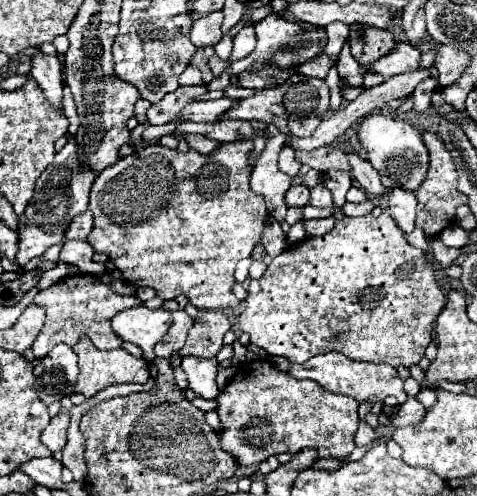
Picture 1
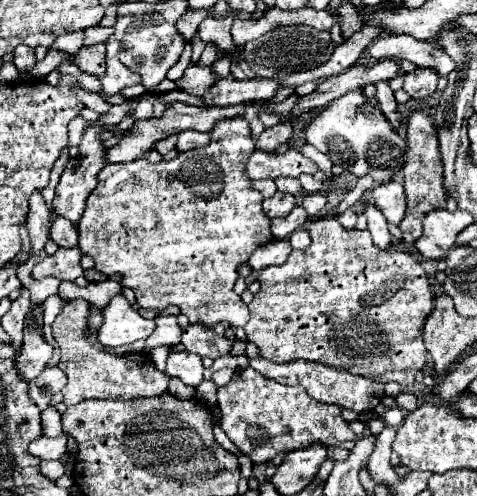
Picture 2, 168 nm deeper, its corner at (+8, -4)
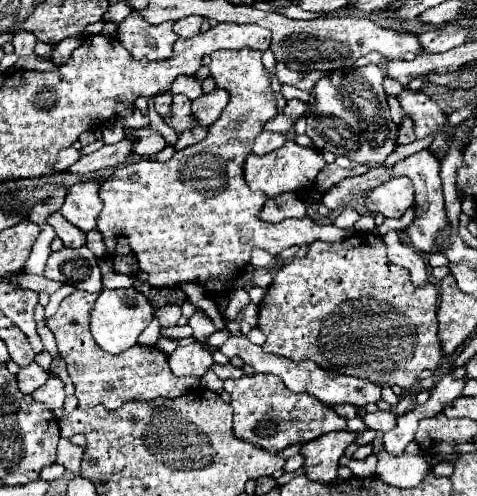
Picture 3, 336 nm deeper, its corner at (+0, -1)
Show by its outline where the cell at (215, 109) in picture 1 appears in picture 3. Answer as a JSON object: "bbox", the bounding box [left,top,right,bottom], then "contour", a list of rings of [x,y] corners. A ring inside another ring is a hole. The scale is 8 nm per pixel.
{"bbox":[60,179,102,233],"contour":[[[96,179],[70,185],[64,205],[60,209],[60,213],[84,233],[96,227],[96,217],[102,209],[102,201],[98,199],[98,187],[100,183]]]}

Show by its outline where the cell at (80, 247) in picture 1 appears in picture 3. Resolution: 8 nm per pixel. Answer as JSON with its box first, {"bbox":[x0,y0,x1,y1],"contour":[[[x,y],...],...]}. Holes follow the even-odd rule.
{"bbox":[44,247,102,293],"contour":[[[64,247],[60,251],[50,253],[44,277],[74,285],[76,289],[88,293],[98,293],[102,289],[102,273],[98,267],[98,259],[88,247]]]}

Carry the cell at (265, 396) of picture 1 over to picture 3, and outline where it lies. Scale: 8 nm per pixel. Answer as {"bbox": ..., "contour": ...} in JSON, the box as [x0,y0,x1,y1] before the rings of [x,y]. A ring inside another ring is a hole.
{"bbox":[224,373,348,455],"contour":[[[254,373],[242,375],[240,379],[226,379],[224,389],[232,397],[230,405],[234,409],[234,435],[266,449],[272,455],[282,453],[288,445],[308,443],[322,433],[348,429],[346,419],[340,417],[330,405],[316,401],[310,393],[294,393],[286,389],[282,379],[276,375]]]}

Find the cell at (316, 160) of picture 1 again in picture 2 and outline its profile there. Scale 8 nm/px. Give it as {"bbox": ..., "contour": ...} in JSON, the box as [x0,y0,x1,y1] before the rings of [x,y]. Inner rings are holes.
{"bbox":[246,148,318,180],"contour":[[[294,148],[286,150],[284,154],[254,150],[254,154],[248,158],[246,164],[246,172],[250,180],[262,180],[262,178],[276,180],[280,176],[298,178],[300,174],[316,174],[316,170],[318,166]]]}

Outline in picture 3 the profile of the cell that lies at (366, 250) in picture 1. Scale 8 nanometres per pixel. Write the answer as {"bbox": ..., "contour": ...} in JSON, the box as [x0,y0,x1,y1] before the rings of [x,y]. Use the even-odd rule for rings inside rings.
{"bbox":[258,233,442,391],"contour":[[[354,233],[350,237],[346,237],[344,241],[336,241],[336,243],[324,243],[324,241],[314,241],[308,245],[308,253],[302,259],[292,259],[288,263],[284,263],[272,279],[272,285],[268,287],[262,303],[260,303],[260,317],[258,317],[258,329],[266,335],[266,343],[262,345],[262,349],[266,353],[276,353],[276,355],[284,355],[288,359],[300,361],[300,359],[312,359],[314,363],[318,363],[320,367],[328,369],[328,371],[338,371],[344,375],[356,375],[356,377],[364,377],[380,387],[392,387],[398,385],[404,391],[414,389],[414,385],[420,379],[420,373],[424,369],[436,369],[442,353],[440,353],[440,345],[436,341],[436,309],[438,309],[438,287],[428,281],[424,287],[416,287],[410,279],[408,269],[398,267],[394,263],[388,261],[386,253],[384,253],[384,241],[380,235],[376,233]]]}

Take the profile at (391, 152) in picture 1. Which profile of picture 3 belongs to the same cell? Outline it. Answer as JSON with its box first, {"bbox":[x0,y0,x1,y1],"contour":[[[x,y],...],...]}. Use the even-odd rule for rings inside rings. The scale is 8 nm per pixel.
{"bbox":[306,65,398,167],"contour":[[[378,65],[350,69],[344,75],[320,79],[314,85],[314,105],[306,115],[306,135],[320,151],[344,155],[358,165],[380,167],[396,149],[398,125],[390,117],[386,93],[382,89],[384,71]]]}

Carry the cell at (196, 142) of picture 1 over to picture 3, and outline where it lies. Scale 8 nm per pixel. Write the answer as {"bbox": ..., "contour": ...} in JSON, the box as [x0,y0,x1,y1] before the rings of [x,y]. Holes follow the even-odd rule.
{"bbox":[128,129,168,157],"contour":[[[128,129],[128,133],[134,135],[134,153],[144,155],[144,157],[152,157],[168,145],[166,139],[162,135],[158,135],[156,131],[142,131],[142,129],[130,131]]]}

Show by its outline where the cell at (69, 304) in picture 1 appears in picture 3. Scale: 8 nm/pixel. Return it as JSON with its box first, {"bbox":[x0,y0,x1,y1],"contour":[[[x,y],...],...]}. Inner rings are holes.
{"bbox":[16,361,50,393],"contour":[[[32,361],[26,367],[20,367],[16,379],[18,379],[18,389],[22,393],[32,393],[36,391],[40,385],[44,385],[44,381],[50,377],[48,371],[44,371],[36,361]]]}

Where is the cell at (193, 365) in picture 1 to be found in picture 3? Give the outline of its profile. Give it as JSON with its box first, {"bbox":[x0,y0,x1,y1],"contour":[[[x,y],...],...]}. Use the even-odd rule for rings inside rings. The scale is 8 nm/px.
{"bbox":[168,343,214,377],"contour":[[[190,343],[186,347],[178,347],[172,355],[168,355],[168,365],[174,375],[190,375],[190,377],[202,377],[210,367],[214,359],[208,349],[204,349],[200,343]]]}

